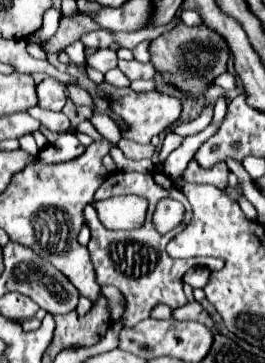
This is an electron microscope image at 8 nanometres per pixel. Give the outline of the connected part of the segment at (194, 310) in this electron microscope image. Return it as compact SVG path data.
M192 302L192 304L186 304L182 308L176 308L172 312L172 318L174 320L196 320L196 322L206 324L208 328L212 328L212 318L208 316L208 312L198 302Z

